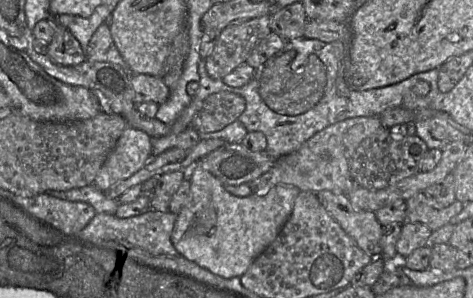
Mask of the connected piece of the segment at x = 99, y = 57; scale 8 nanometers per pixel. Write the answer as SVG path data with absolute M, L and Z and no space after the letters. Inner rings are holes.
M103 24L94 33L86 50L86 58L93 62L117 64L130 73L112 38L110 25Z

